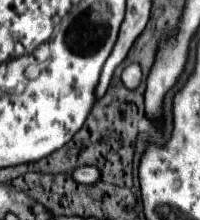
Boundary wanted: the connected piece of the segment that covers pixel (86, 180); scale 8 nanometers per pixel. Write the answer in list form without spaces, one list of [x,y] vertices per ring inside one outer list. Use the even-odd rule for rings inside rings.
[[[80,166],[72,172],[72,178],[80,184],[94,184],[100,182],[100,170],[96,166]]]

